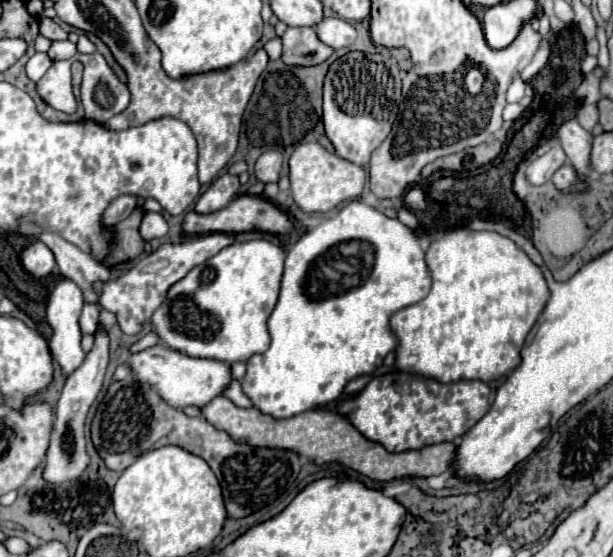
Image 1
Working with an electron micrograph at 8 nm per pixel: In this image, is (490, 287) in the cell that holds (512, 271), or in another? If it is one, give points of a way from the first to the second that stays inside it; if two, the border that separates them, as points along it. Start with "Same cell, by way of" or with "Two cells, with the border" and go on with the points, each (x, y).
Same cell, by way of (512, 274)

